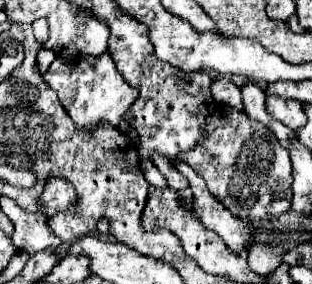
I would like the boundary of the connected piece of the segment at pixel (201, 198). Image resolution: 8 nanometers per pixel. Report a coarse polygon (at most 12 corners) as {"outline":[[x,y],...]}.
{"outline":[[187,163],[195,213],[231,251],[245,253],[251,233]]}

